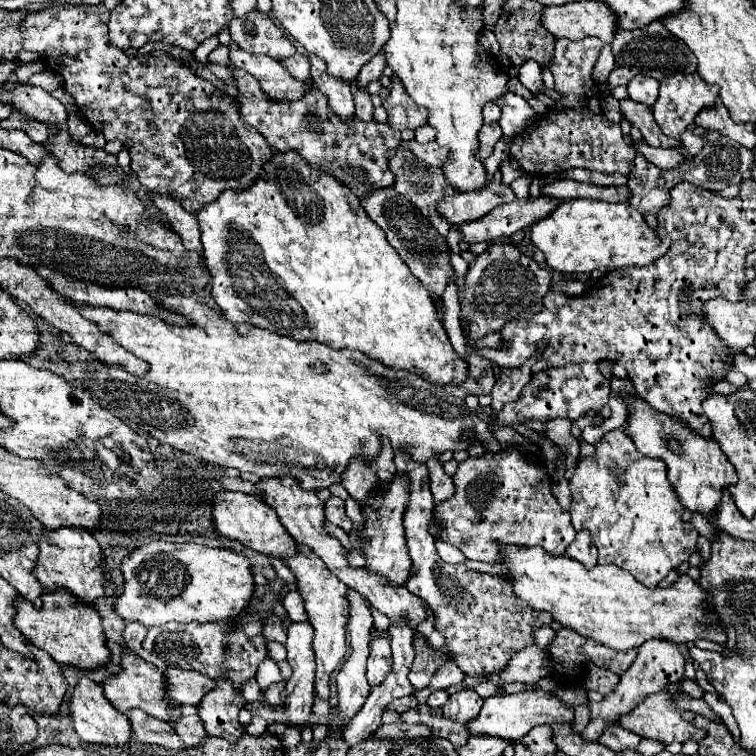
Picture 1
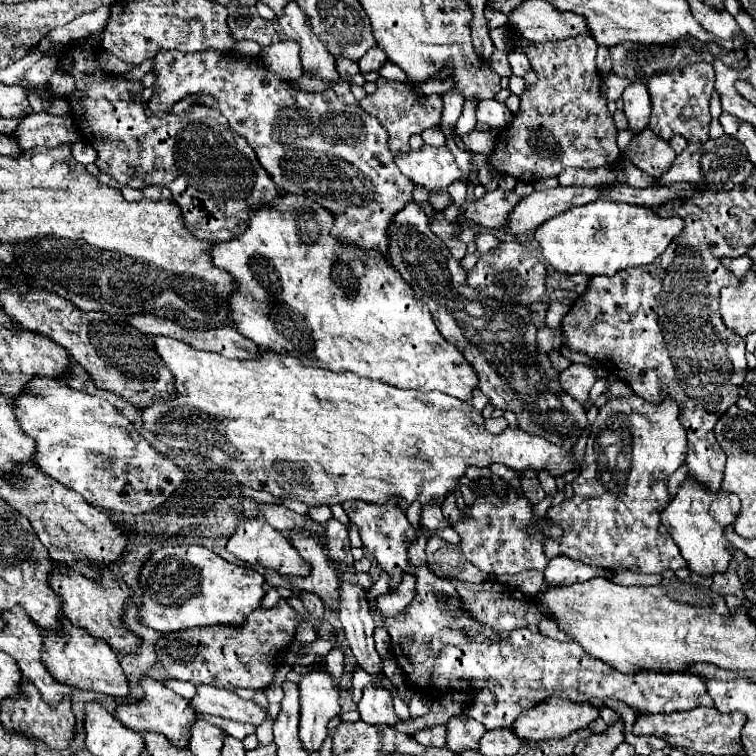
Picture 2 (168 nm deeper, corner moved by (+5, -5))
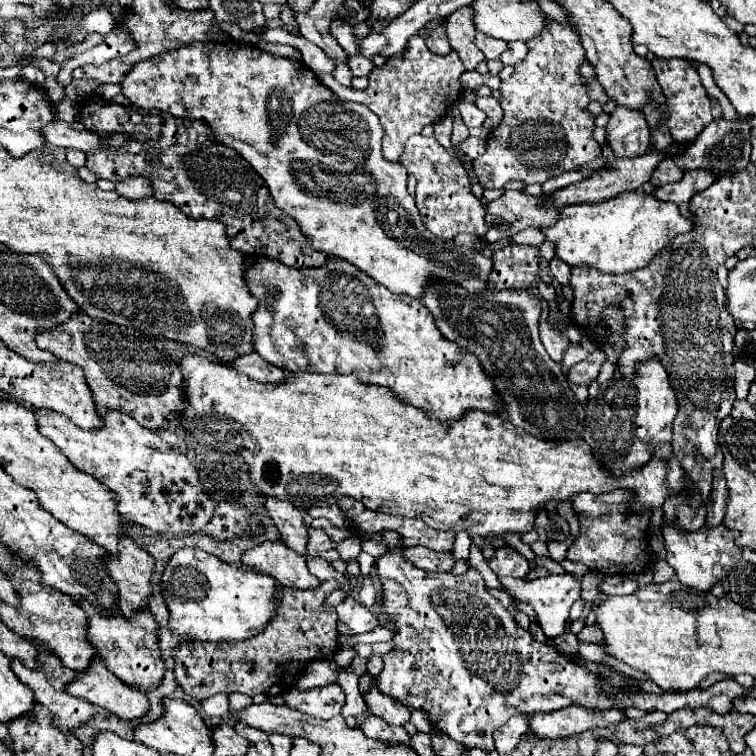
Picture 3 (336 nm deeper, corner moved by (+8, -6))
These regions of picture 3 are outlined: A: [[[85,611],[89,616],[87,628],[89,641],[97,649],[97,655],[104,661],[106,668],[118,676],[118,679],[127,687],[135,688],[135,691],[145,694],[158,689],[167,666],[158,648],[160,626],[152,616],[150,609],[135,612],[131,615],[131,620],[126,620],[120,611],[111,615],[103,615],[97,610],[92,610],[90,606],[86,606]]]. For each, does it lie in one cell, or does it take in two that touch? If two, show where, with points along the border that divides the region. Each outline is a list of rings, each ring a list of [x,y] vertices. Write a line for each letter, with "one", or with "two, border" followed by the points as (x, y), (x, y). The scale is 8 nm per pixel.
A: one

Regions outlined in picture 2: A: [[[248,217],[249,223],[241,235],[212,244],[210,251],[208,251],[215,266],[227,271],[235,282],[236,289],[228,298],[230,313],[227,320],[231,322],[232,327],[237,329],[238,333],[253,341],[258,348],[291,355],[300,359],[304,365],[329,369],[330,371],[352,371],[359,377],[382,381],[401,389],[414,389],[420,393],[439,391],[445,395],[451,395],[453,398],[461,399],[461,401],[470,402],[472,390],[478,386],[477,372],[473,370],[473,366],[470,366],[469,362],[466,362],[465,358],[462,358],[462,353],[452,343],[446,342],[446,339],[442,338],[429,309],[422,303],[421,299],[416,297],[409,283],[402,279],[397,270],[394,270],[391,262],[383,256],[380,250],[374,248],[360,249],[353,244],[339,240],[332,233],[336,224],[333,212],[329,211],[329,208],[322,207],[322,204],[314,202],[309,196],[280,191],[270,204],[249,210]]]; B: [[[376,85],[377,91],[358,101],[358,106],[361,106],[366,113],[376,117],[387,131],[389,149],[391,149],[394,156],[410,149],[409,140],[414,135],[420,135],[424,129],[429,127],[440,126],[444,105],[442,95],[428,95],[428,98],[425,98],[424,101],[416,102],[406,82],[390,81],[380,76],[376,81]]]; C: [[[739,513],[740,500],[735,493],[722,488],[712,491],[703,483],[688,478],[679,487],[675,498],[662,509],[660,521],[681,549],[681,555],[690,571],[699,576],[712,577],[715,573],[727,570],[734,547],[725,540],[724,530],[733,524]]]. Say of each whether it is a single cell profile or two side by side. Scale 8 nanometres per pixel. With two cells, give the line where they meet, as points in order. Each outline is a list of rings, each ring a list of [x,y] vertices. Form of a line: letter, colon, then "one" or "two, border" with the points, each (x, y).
A: one
B: one
C: one

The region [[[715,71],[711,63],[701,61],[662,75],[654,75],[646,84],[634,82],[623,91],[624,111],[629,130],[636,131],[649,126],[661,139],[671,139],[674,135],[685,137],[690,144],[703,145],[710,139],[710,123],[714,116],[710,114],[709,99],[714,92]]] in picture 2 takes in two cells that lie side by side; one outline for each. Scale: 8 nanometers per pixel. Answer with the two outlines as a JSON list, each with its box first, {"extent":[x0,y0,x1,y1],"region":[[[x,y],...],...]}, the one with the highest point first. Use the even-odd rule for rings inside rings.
[{"extent":[646,61,715,145],"region":[[[701,61],[662,75],[654,75],[646,86],[651,98],[652,111],[649,127],[661,139],[671,139],[674,135],[685,137],[690,144],[703,145],[710,139],[710,123],[714,116],[710,114],[709,99],[714,92],[715,71],[711,63]]]},{"extent":[623,82,652,134],"region":[[[634,82],[623,91],[624,111],[629,130],[635,134],[647,128],[652,111],[649,90],[644,83]]]}]

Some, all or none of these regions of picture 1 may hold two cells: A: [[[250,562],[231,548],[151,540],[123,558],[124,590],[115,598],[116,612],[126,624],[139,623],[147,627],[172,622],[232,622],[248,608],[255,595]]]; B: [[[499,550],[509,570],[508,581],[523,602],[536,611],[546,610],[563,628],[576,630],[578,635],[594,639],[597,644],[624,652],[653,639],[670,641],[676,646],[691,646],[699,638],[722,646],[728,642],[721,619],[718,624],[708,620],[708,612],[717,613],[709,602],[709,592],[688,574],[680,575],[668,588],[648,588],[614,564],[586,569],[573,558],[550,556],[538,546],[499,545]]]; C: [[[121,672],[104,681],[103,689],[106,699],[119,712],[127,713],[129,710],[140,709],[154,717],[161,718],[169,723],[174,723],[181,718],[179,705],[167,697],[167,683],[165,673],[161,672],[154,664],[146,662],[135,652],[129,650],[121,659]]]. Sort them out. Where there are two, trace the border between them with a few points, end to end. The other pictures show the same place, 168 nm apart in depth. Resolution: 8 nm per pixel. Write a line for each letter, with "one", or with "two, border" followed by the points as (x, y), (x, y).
A: one
B: one
C: one

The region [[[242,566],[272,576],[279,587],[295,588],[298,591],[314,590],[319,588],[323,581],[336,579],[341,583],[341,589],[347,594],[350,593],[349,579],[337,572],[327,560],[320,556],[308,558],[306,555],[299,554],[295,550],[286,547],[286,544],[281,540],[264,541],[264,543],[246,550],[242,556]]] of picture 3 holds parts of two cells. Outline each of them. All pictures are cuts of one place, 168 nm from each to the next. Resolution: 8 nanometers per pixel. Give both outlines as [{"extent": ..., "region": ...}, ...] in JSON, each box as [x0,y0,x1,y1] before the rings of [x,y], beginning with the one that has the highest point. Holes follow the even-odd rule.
[{"extent":[242,540,321,591],"region":[[[281,540],[264,541],[242,556],[242,566],[272,576],[279,587],[298,591],[314,590],[321,586],[307,566],[308,557],[286,547]]]},{"extent":[307,556,350,594],"region":[[[320,556],[309,557],[307,559],[307,566],[311,574],[320,580],[320,583],[336,579],[341,583],[341,589],[347,594],[350,593],[349,579],[340,572],[337,572],[324,558]]]}]

